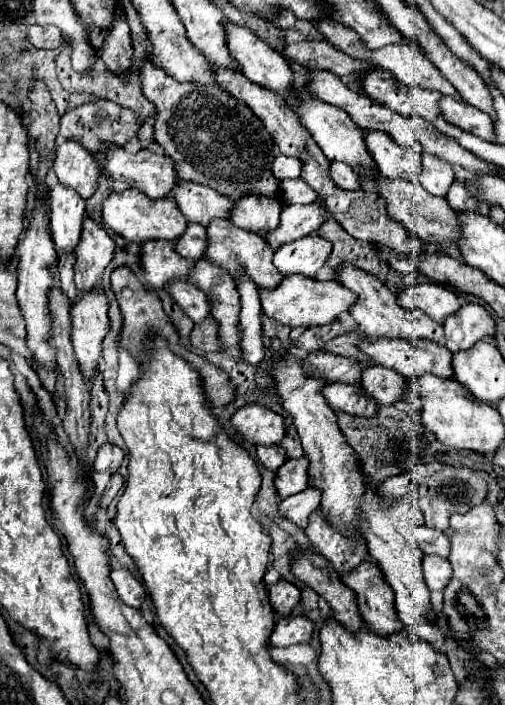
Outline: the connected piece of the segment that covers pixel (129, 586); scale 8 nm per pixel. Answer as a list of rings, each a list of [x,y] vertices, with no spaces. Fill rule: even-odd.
[[[117,569],[117,571],[111,571],[111,581],[115,583],[123,603],[127,603],[135,609],[141,607],[141,603],[145,599],[145,587],[141,585],[139,579],[135,579],[127,569]]]

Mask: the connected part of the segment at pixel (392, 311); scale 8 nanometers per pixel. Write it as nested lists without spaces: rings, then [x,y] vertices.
[[[345,265],[337,271],[335,277],[339,283],[343,283],[347,289],[357,293],[357,303],[349,309],[351,317],[355,319],[355,323],[359,325],[359,331],[371,339],[429,339],[435,341],[439,345],[445,343],[443,339],[443,325],[433,321],[431,317],[427,317],[423,311],[415,309],[415,311],[407,311],[397,303],[397,297],[373,275],[359,271],[353,265]]]

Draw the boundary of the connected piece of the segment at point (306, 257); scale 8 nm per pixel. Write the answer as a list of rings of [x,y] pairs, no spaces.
[[[305,235],[303,239],[295,239],[295,243],[285,243],[275,251],[273,263],[285,273],[301,273],[305,277],[315,277],[317,269],[323,267],[327,257],[331,255],[333,245],[319,235]]]

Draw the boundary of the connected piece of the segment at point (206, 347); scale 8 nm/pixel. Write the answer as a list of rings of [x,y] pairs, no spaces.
[[[205,319],[201,323],[195,325],[195,329],[191,331],[191,343],[195,349],[199,351],[217,351],[219,349],[219,323],[215,323],[215,319]]]

